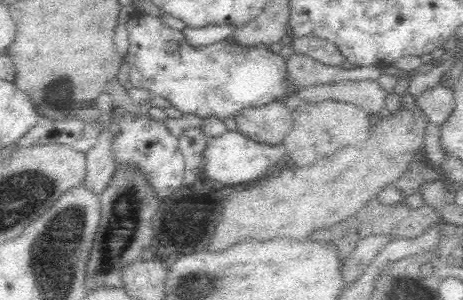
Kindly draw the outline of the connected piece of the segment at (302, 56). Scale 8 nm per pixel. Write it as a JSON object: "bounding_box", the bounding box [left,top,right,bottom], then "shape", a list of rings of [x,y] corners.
{"bounding_box":[286,51,383,86],"shape":[[[294,51],[286,60],[290,70],[290,79],[302,85],[314,86],[320,84],[330,84],[345,80],[378,80],[383,73],[382,67],[377,65],[361,65],[338,68],[327,65],[315,59],[304,51]]]}

